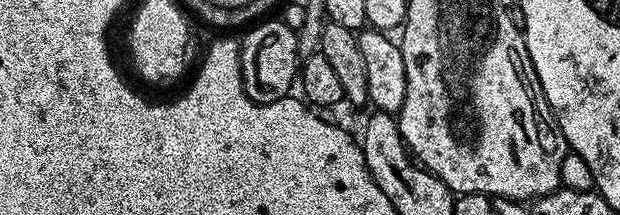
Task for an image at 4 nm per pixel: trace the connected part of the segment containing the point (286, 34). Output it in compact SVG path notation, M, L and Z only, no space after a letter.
M265 21L262 25L254 24L248 30L249 34L244 38L240 38L239 44L241 47L241 74L243 75L243 83L247 95L255 103L266 105L267 103L275 103L282 101L287 96L290 96L292 87L299 77L299 54L297 51L297 35L298 30L292 25L284 25L281 21Z

